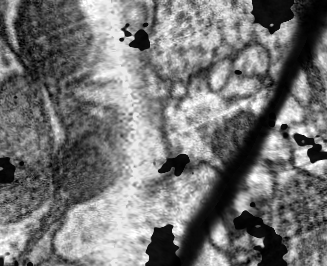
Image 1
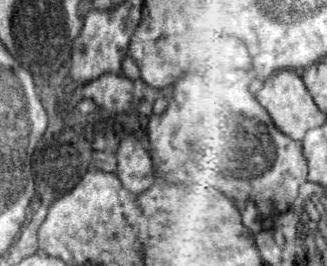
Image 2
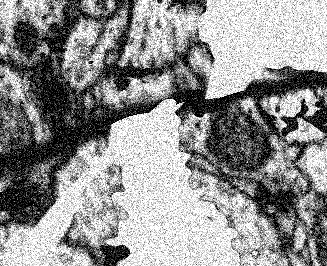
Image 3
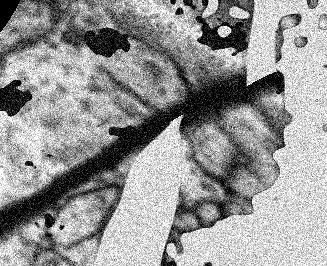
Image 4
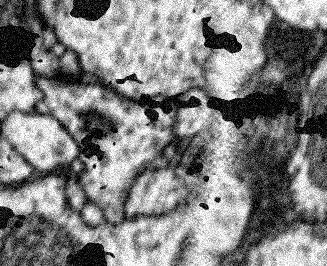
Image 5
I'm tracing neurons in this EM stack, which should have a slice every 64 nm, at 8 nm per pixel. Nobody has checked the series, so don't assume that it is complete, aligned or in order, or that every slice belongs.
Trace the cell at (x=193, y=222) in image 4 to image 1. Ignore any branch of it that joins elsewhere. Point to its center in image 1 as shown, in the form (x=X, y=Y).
(x=253, y=61)

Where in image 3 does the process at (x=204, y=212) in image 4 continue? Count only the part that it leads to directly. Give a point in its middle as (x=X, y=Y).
(x=199, y=62)

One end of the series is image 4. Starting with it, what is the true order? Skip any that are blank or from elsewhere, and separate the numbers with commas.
4, 5, 3, 2, 1

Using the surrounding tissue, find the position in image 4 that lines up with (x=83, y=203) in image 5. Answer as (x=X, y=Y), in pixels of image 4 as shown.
(x=199, y=214)

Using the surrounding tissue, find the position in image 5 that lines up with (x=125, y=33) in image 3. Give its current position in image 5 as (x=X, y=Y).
(x=179, y=256)

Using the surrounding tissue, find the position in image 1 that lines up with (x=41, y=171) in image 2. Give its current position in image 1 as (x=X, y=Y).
(x=64, y=184)

